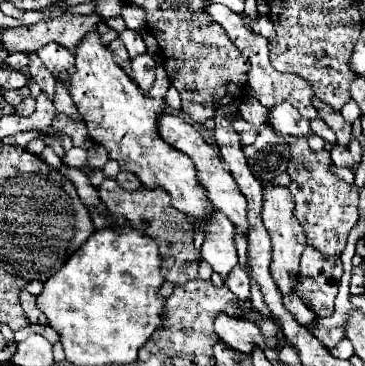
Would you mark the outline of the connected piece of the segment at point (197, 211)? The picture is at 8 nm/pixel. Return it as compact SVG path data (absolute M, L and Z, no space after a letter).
M92 30L76 46L76 72L70 76L70 88L68 90L70 90L70 96L72 96L74 104L78 106L78 110L84 116L84 124L88 128L90 138L94 142L102 144L108 150L108 156L112 160L116 160L122 170L128 170L128 172L136 174L146 188L164 188L172 198L172 206L178 208L180 212L184 212L194 228L196 226L206 226L212 220L214 206L208 198L206 188L200 186L200 182L198 182L198 176L196 176L198 172L194 170L192 160L188 160L186 154L180 154L176 148L168 146L156 134L156 118L164 112L164 94L170 88L170 80L168 80L162 62L158 62L156 67L157 75L154 86L152 86L152 90L148 90L148 94L144 94L144 90L140 90L136 86L136 82L132 82L132 78L128 78L128 74L116 64L110 48L106 44L102 44L102 34L98 30Z

